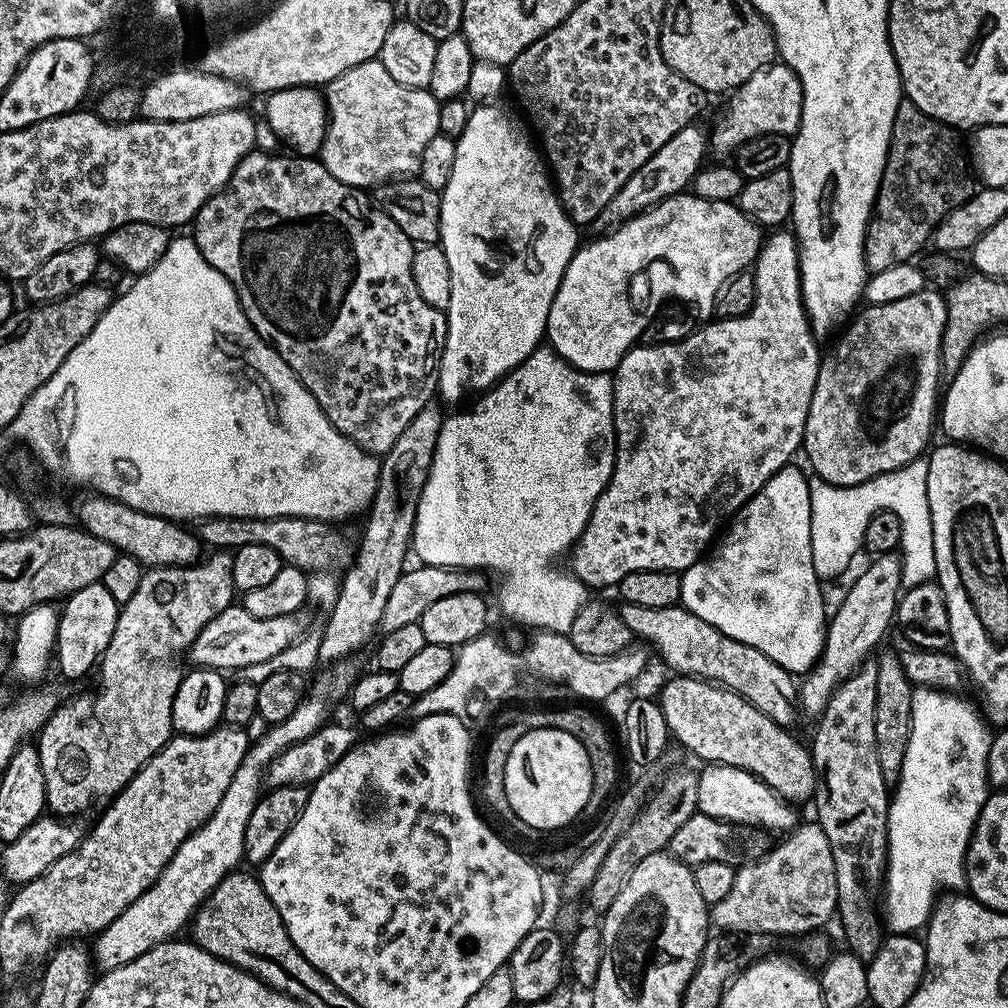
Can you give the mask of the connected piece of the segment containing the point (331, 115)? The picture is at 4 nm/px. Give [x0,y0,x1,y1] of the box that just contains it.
[318,58,441,190]

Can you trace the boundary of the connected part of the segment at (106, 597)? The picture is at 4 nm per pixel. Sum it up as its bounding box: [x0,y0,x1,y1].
[54,582,121,680]

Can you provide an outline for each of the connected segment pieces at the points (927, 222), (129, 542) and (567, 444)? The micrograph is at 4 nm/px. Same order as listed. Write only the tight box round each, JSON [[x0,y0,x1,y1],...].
[[864,99,978,273],[74,494,202,568],[411,346,616,634]]

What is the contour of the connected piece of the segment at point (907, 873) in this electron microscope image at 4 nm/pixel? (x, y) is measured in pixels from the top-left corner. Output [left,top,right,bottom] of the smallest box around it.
[882,688,992,934]

